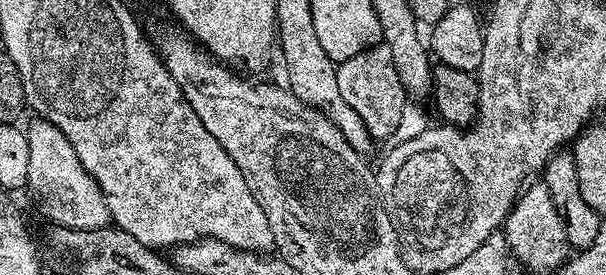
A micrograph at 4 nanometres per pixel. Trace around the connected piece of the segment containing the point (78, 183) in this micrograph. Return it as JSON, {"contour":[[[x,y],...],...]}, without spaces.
{"contour":[[[34,118],[31,124],[25,125],[28,138],[28,188],[34,191],[42,212],[51,221],[51,225],[59,228],[104,228],[111,223],[110,211],[106,205],[100,186],[84,170],[80,158],[76,158],[76,150],[72,142],[55,124],[41,118]]]}

